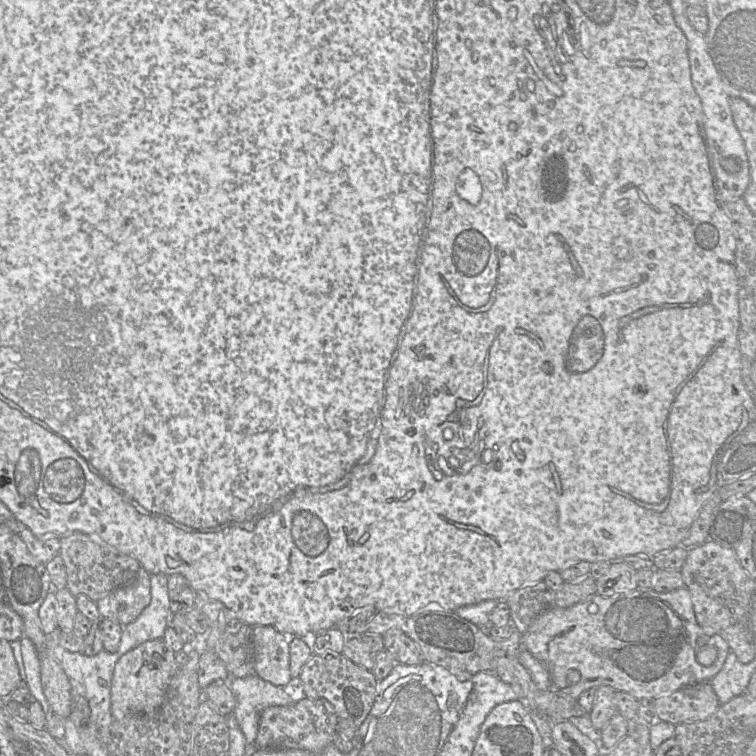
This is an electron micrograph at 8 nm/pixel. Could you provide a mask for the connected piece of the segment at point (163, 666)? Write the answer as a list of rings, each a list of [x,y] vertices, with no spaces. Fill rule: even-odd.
[[[162,638],[146,641],[116,663],[111,682],[111,713],[115,720],[131,715],[155,714],[163,705],[171,679],[178,670],[176,652]]]

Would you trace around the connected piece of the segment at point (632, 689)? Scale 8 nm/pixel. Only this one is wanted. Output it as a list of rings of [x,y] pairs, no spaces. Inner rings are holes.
[[[683,587],[667,593],[660,593],[652,589],[635,589],[633,591],[619,593],[610,597],[593,595],[589,599],[567,609],[552,608],[540,616],[533,623],[528,632],[522,635],[522,646],[527,649],[534,657],[546,665],[552,678],[553,688],[556,690],[560,691],[571,686],[568,680],[568,674],[570,671],[578,671],[581,675],[581,680],[585,680],[585,688],[587,688],[586,690],[598,688],[600,686],[610,686],[616,690],[630,694],[637,700],[655,700],[658,697],[670,694],[683,687],[701,682],[709,682],[721,670],[727,654],[731,650],[726,640],[720,635],[716,633],[707,635],[704,633],[704,631],[705,628],[702,627],[696,620],[691,595],[686,588]],[[705,645],[714,646],[717,650],[717,657],[713,664],[709,666],[700,664],[696,659],[698,650]]]

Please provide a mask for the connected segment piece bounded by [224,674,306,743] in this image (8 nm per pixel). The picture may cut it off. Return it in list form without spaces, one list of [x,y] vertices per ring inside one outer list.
[[[256,674],[229,677],[226,681],[237,698],[233,716],[247,743],[254,743],[261,712],[270,706],[285,706],[306,697],[299,678],[292,678],[285,686],[276,686]]]

